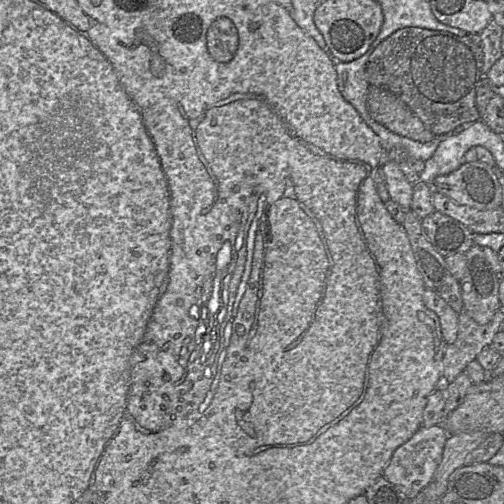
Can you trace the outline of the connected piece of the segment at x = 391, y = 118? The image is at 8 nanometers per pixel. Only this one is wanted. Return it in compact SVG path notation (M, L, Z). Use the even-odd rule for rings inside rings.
M369 86L368 111L393 133L422 143L436 137L399 97L385 89Z

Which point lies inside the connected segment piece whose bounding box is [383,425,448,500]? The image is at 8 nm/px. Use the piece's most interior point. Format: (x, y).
(412, 465)

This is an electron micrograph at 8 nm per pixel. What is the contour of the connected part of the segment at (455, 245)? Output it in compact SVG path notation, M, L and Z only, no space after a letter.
M439 211L421 219L421 224L428 240L443 257L465 254L474 244L474 233L468 227Z

